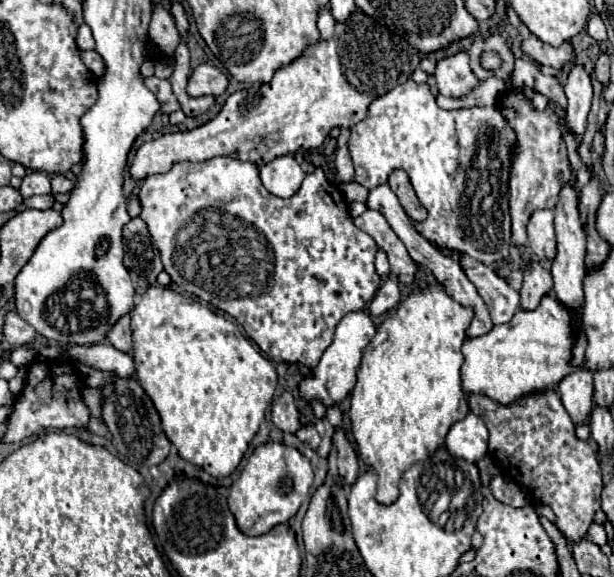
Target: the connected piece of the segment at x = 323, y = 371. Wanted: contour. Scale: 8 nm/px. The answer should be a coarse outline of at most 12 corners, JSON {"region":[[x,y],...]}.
{"region":[[367,313],[345,315],[333,343],[299,383],[325,407],[355,387],[363,347],[375,337]]}

